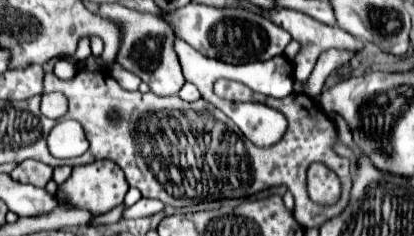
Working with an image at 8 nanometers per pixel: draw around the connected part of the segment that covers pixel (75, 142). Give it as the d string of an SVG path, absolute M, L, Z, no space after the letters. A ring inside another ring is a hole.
M63 121L51 129L47 137L47 147L53 157L69 159L83 155L89 149L89 141L79 121Z

